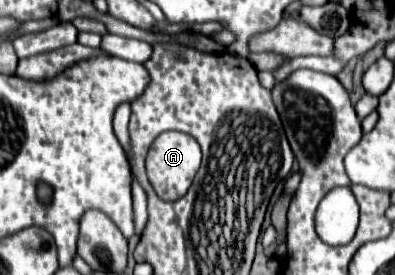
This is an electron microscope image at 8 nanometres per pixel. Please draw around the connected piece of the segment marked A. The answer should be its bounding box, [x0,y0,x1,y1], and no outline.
[146,132,202,200]

